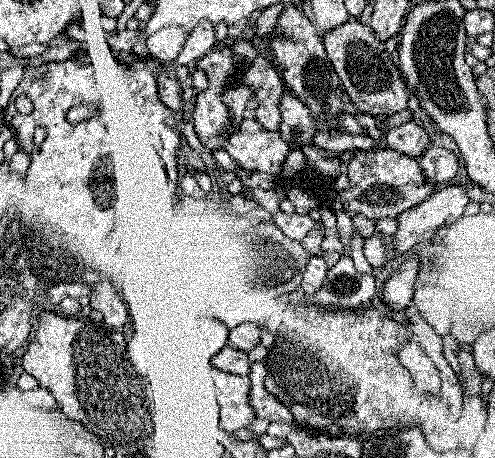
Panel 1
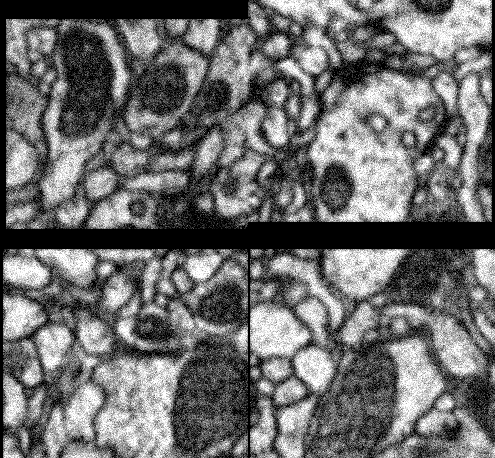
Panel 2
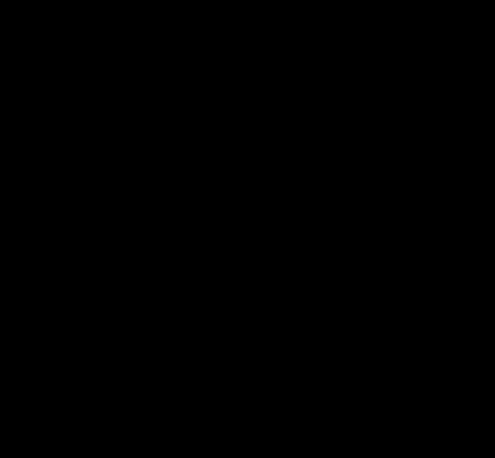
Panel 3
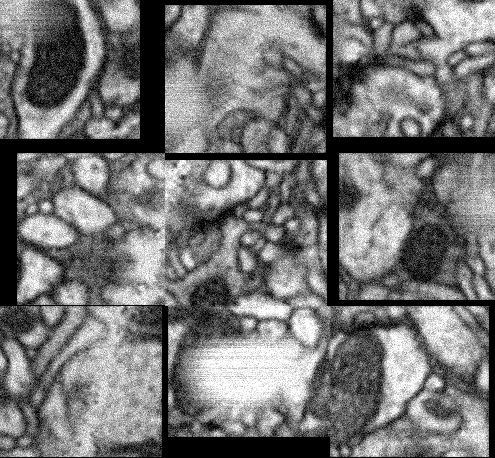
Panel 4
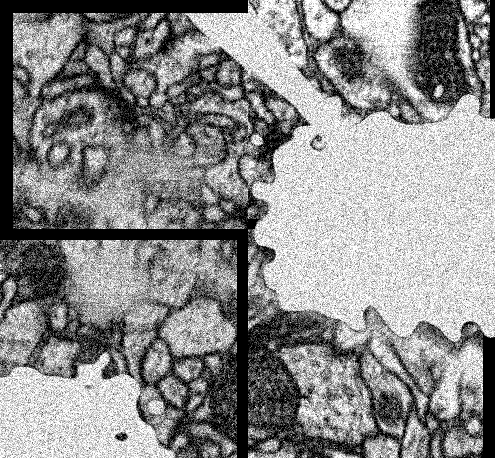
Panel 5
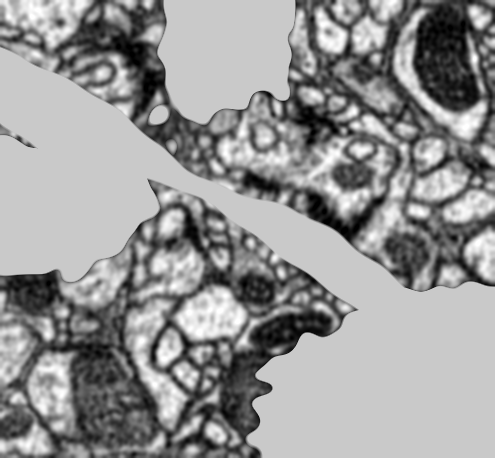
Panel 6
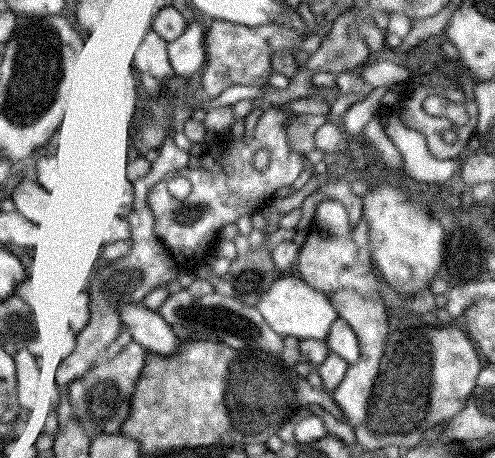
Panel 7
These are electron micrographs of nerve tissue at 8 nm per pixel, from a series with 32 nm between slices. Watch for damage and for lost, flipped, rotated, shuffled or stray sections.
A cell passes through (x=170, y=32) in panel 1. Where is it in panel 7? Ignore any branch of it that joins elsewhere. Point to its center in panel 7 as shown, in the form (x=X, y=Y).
(x=387, y=74)

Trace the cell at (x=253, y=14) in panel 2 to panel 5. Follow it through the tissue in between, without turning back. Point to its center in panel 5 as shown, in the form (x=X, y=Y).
(x=230, y=70)

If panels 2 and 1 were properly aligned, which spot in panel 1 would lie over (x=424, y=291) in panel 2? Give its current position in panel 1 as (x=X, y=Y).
(x=42, y=271)

